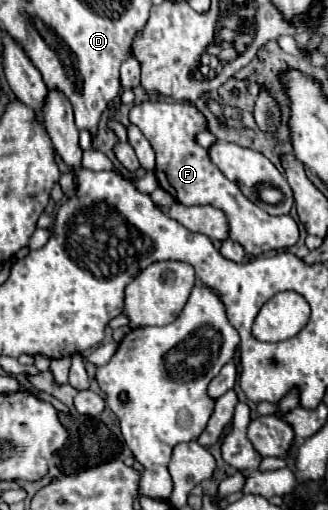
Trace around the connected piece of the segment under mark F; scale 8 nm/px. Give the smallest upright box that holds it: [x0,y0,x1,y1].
[129,101,299,257]

